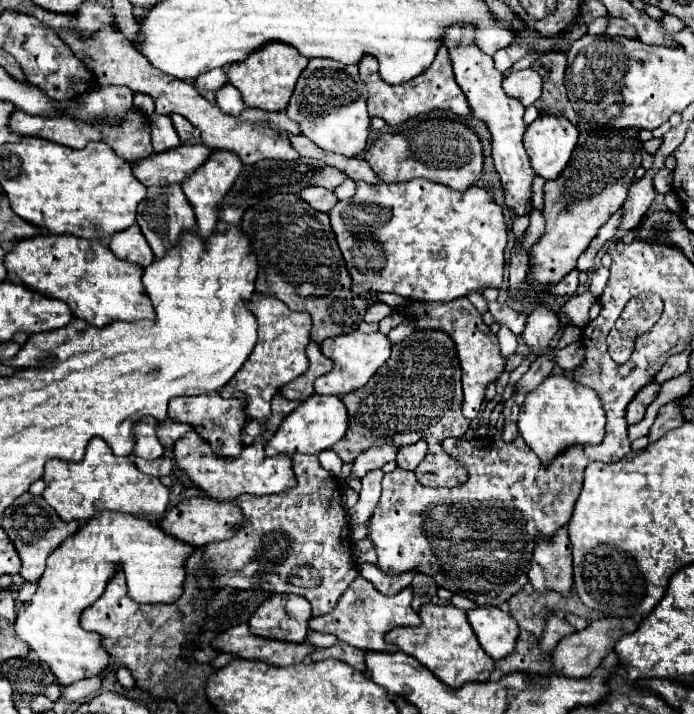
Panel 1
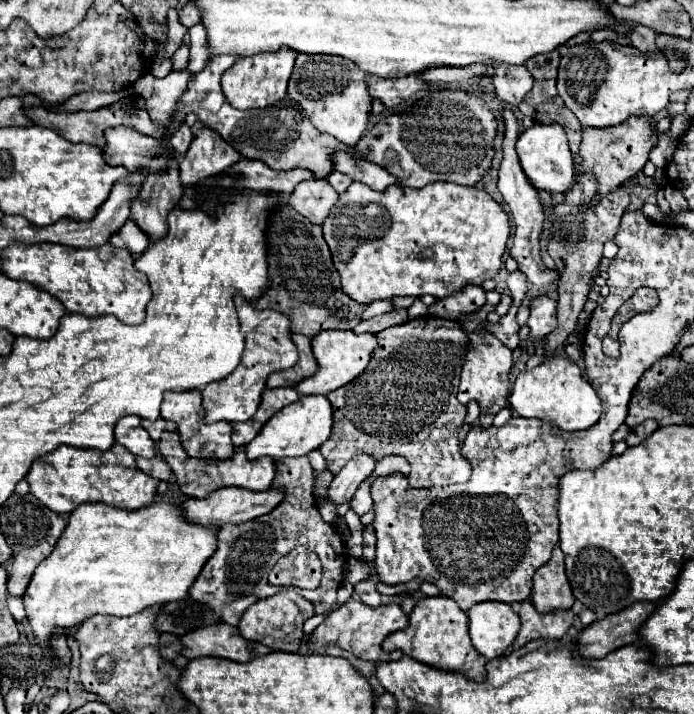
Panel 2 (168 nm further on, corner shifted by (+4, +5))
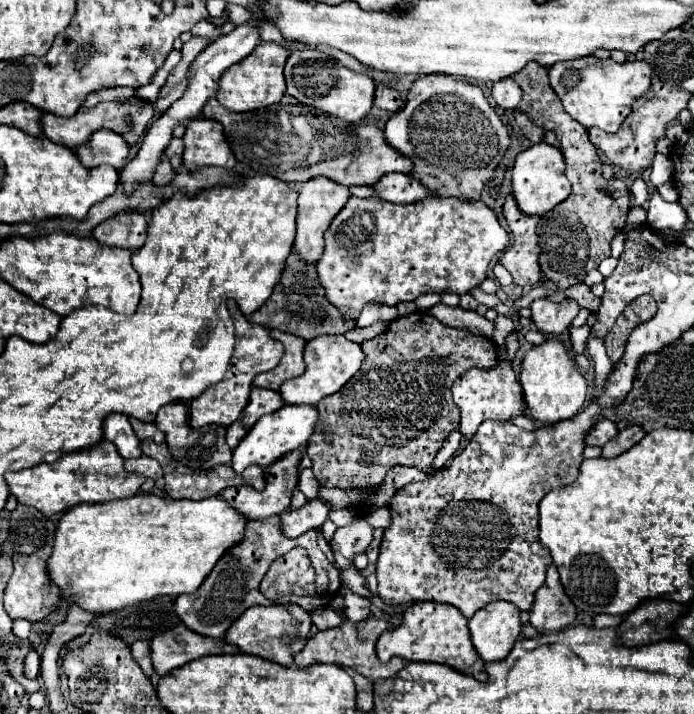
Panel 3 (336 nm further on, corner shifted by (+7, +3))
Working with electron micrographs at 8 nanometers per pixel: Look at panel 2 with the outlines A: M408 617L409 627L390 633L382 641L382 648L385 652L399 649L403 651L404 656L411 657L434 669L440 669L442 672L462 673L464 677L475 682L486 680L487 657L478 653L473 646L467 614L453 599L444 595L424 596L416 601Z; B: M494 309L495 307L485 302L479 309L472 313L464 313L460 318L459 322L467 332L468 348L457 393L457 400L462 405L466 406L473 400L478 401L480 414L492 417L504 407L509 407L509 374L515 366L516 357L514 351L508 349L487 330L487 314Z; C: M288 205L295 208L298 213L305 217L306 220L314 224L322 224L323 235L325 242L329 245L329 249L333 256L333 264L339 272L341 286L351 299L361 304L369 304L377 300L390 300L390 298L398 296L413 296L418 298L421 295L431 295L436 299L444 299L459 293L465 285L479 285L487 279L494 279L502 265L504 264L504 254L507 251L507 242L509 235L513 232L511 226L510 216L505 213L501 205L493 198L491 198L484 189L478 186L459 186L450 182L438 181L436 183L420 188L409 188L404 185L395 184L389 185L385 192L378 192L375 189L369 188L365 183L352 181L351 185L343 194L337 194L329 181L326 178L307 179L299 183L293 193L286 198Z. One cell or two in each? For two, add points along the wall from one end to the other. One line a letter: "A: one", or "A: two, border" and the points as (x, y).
A: one
B: one
C: two, border (340, 194), (330, 209), (321, 223)

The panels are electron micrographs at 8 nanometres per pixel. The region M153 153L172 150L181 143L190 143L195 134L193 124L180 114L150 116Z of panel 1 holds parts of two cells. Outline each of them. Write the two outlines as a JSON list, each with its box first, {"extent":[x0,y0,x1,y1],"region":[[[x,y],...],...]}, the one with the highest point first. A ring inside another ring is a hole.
[{"extent":[150,113,181,153],"region":[[[153,113],[150,124],[153,153],[172,150],[181,145],[170,115]]]},{"extent":[170,114,196,143],"region":[[[171,114],[170,117],[181,143],[190,143],[192,135],[196,132],[193,124],[187,118],[181,117],[180,114]]]}]

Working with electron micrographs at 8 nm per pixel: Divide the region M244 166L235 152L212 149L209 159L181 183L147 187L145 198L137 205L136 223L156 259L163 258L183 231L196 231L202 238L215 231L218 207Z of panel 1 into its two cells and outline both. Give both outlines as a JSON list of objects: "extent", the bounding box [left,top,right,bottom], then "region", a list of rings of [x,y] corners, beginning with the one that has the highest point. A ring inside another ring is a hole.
[{"extent":[180,149,244,238],"region":[[[212,149],[209,153],[209,159],[201,164],[193,174],[189,175],[180,183],[183,193],[189,204],[193,207],[196,218],[196,233],[202,238],[209,237],[215,231],[215,225],[218,221],[218,207],[223,197],[233,186],[235,179],[244,166],[243,161],[235,152],[227,149]]]},{"extent":[136,183,196,259],"region":[[[180,183],[147,187],[145,198],[142,198],[141,203],[137,205],[136,223],[156,259],[165,256],[183,231],[194,231],[196,229],[193,207],[183,193]]]}]

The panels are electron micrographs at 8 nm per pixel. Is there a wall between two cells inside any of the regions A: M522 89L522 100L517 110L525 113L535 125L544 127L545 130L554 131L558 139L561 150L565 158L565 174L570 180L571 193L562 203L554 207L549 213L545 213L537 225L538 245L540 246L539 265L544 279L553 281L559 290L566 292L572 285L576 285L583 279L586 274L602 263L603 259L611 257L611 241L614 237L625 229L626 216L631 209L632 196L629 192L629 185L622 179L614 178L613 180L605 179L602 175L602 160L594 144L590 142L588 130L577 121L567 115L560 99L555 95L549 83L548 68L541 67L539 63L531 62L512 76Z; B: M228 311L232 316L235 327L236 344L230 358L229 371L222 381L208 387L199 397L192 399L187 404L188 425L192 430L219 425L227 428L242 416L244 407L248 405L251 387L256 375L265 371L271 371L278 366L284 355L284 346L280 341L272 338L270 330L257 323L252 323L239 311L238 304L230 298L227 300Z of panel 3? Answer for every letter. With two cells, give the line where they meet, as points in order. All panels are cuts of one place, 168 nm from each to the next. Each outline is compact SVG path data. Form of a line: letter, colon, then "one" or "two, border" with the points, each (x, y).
A: one
B: one

